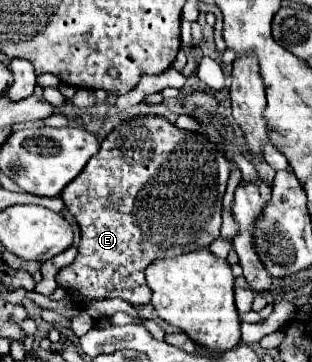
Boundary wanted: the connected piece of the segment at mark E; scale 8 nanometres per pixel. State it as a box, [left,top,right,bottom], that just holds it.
[56,116,230,306]

